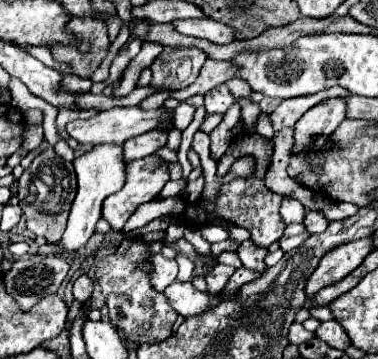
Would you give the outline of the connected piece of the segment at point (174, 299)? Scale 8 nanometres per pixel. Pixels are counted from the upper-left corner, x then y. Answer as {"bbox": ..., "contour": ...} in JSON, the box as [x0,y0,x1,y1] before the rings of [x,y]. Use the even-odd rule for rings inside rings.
{"bbox":[165,281,219,317],"contour":[[[173,281],[165,291],[165,297],[169,299],[169,305],[181,315],[181,317],[191,317],[199,315],[219,303],[219,297],[201,293],[197,291],[191,281]]]}

